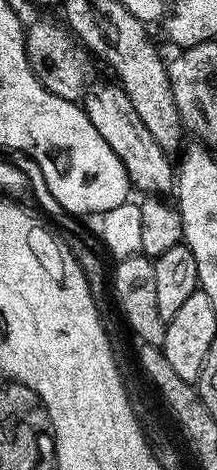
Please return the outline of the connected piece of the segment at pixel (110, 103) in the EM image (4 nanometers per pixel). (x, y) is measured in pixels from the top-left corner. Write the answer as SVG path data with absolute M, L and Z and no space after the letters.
M117 83L98 84L89 89L84 96L84 107L92 126L100 130L100 138L112 146L116 158L130 175L131 185L135 189L143 188L146 194L154 194L157 188L166 188L175 183L176 168L168 157L167 149L158 145L156 138L148 134L148 126L140 122L140 114L136 114L136 106L128 98L128 94Z

